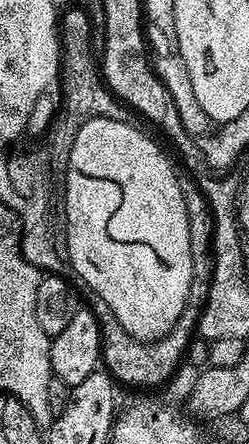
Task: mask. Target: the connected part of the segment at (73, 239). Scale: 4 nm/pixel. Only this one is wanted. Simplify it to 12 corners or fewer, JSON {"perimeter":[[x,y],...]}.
{"perimeter":[[93,117],[63,184],[69,268],[128,334],[186,310],[170,158]]}

